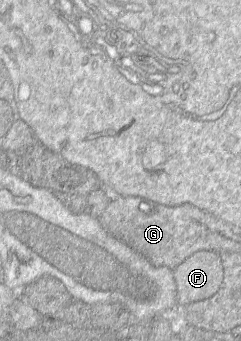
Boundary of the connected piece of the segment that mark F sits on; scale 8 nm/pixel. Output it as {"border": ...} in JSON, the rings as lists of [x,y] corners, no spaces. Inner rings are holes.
{"border":[[[200,250],[173,269],[177,291],[177,306],[212,297],[223,280],[220,254]]]}

